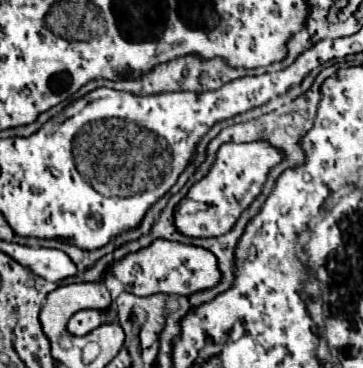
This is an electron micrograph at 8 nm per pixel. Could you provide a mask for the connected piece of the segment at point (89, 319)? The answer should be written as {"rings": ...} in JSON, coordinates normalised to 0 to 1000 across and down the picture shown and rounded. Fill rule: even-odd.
{"rings":[[[218,842],[212,853],[196,859],[190,880],[185,880],[185,897],[201,908],[201,913],[234,913],[245,908],[256,891],[267,891],[273,880],[284,875],[306,875],[317,870],[317,848],[306,853],[284,853],[273,842]]]}

